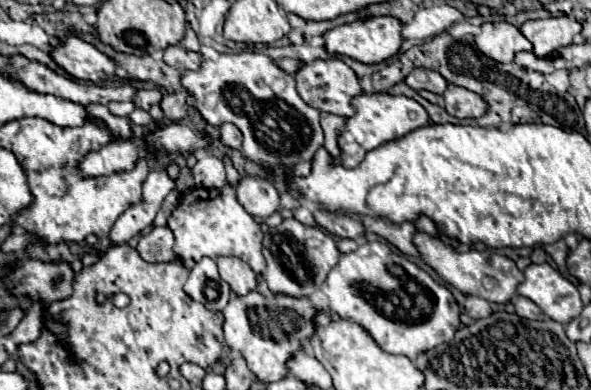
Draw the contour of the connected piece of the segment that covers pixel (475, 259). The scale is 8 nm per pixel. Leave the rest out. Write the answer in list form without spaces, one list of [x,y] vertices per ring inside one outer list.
[[[416,233],[414,245],[420,251],[420,259],[430,265],[446,283],[462,291],[464,295],[478,295],[484,297],[486,301],[492,303],[508,303],[516,295],[518,283],[524,279],[522,271],[514,265],[514,261],[494,253],[494,251],[466,251],[466,253],[456,253],[450,245],[442,243],[440,239],[434,239],[426,233]]]

